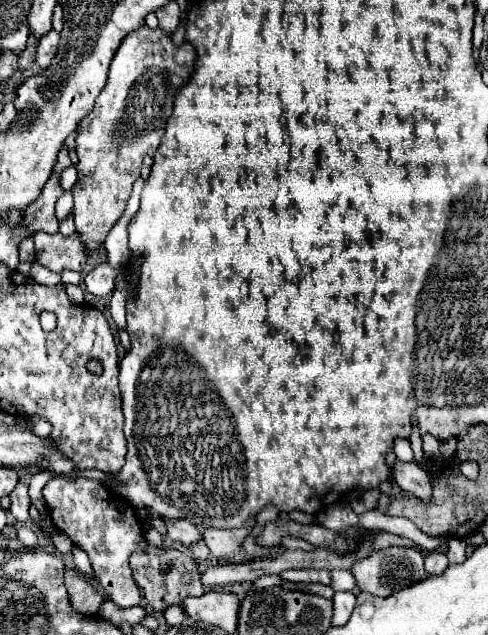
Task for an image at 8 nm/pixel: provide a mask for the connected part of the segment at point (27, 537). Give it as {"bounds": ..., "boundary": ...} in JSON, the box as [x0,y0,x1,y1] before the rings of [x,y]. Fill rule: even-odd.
{"bounds":[17,526,38,548],"boundary":[[[26,526],[17,530],[17,537],[28,548],[34,548],[38,542],[37,535]]]}

